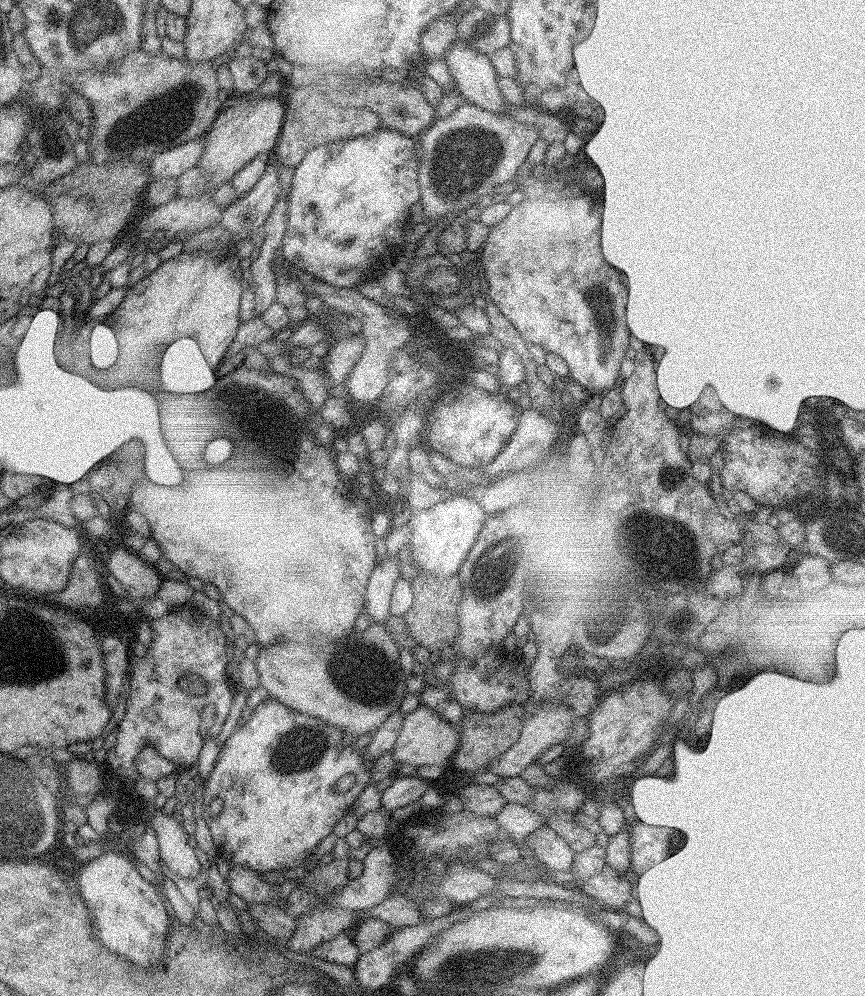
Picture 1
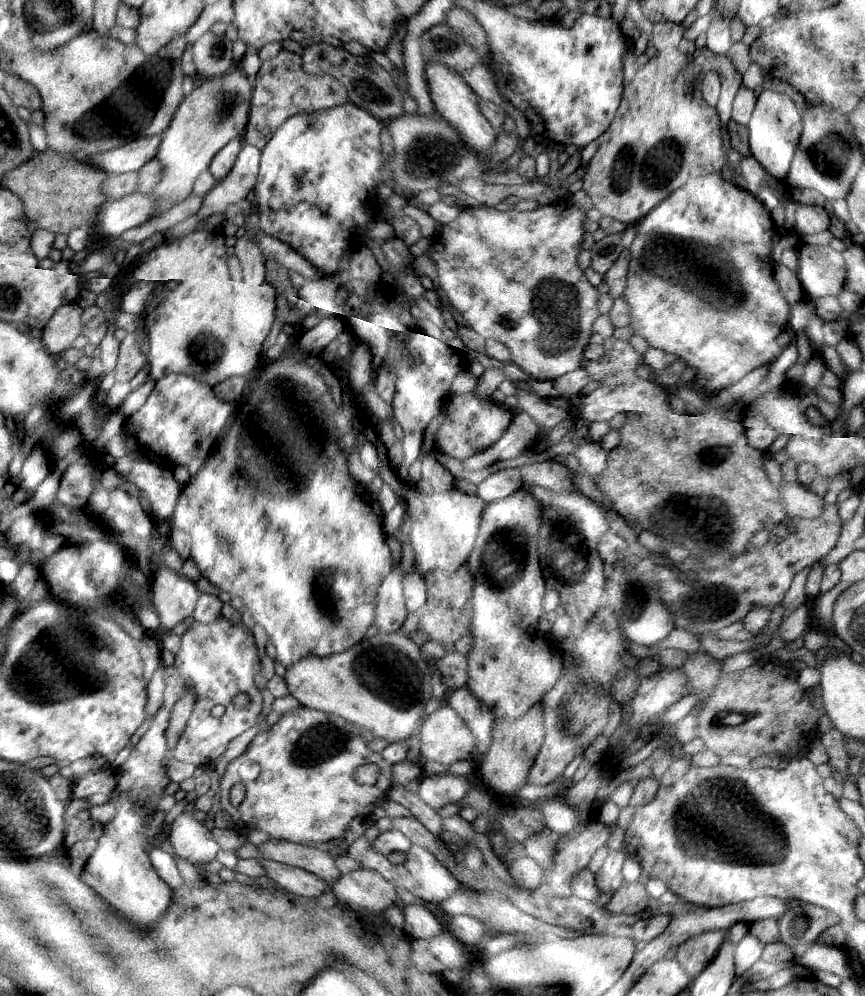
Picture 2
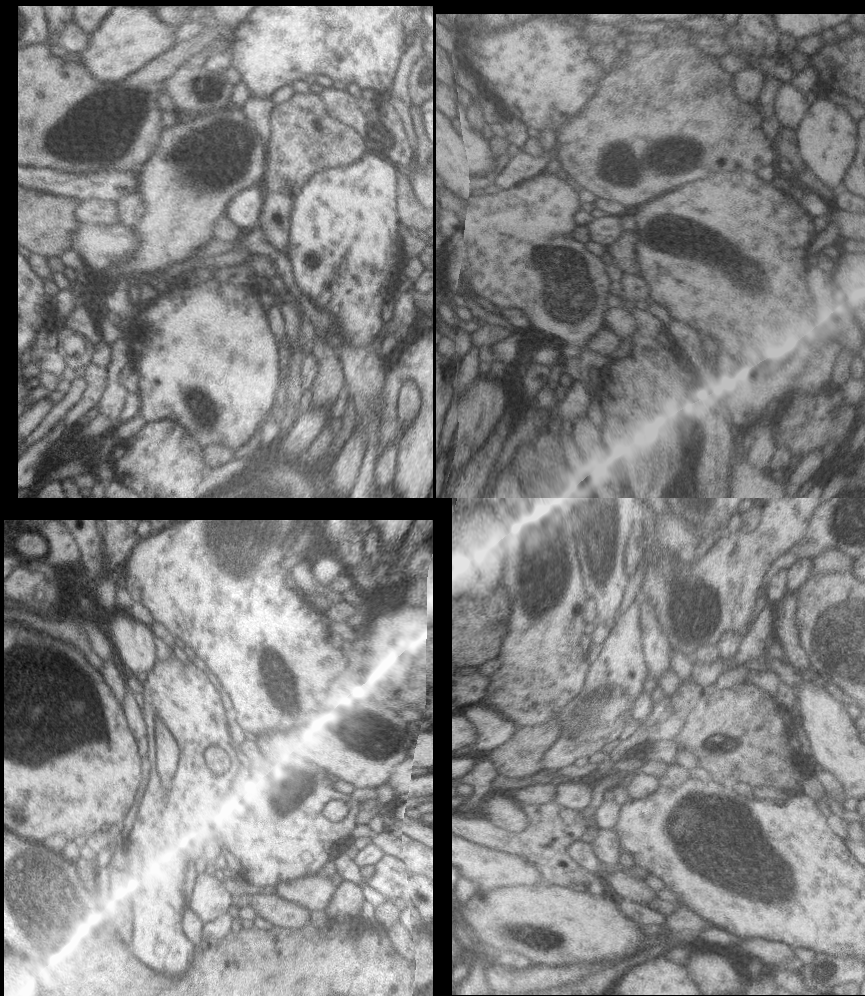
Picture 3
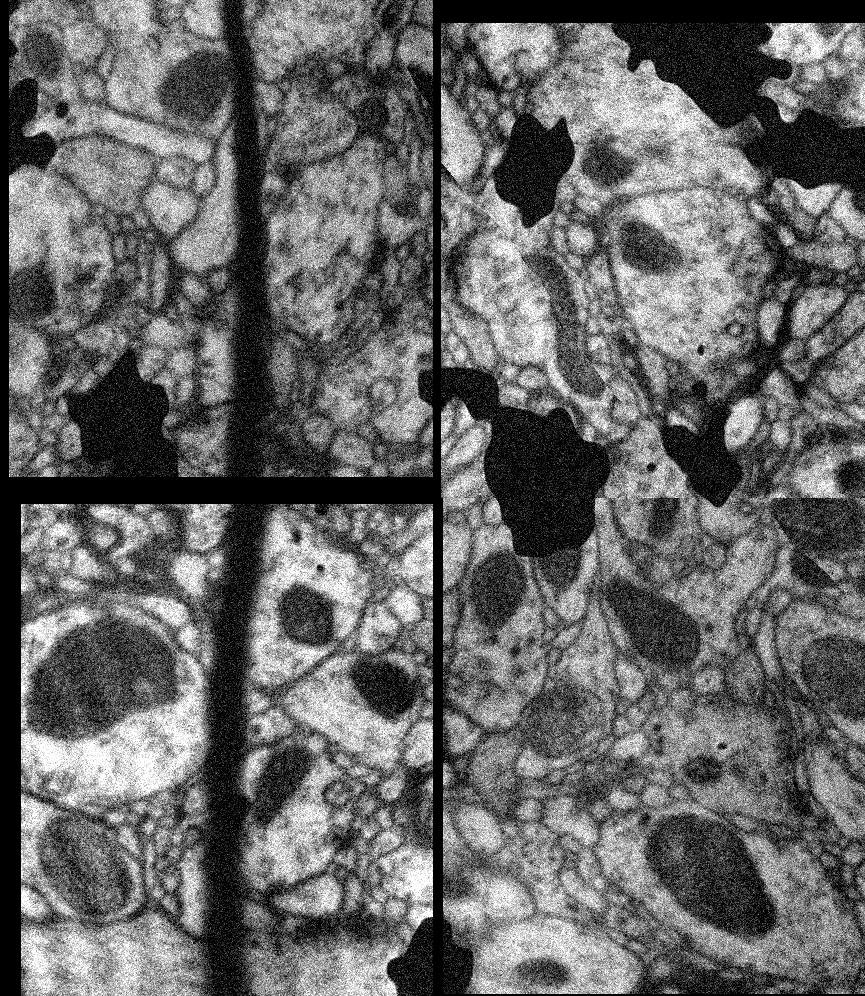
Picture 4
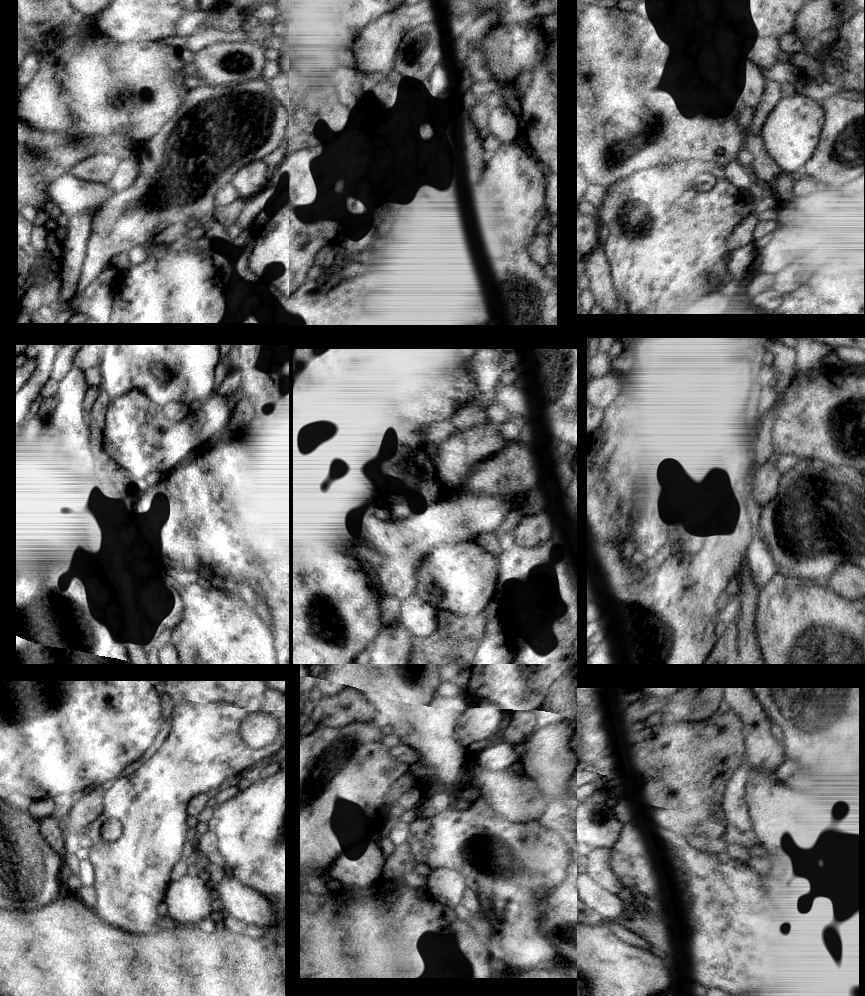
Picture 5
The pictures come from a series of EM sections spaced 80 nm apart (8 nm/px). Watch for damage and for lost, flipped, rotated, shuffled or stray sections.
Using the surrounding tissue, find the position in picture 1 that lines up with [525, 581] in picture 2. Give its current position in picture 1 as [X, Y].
[505, 603]

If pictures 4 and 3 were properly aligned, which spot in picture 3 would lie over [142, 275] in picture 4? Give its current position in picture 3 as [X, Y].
[75, 304]

